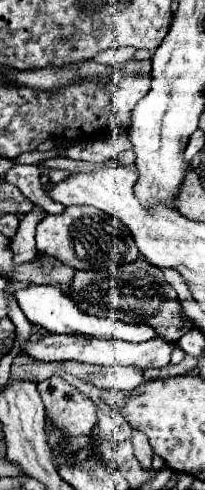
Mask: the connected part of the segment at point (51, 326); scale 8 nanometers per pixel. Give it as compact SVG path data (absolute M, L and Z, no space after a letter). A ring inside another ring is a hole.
M31 285L29 289L17 291L17 303L23 309L25 317L33 323L43 327L49 333L73 333L73 335L87 335L87 337L105 337L105 339L121 339L121 341L131 341L131 343L141 343L147 339L157 337L155 329L149 325L139 325L139 323L123 323L119 319L99 319L95 315L83 315L75 303L71 303L71 297L63 293L59 287L51 285Z

